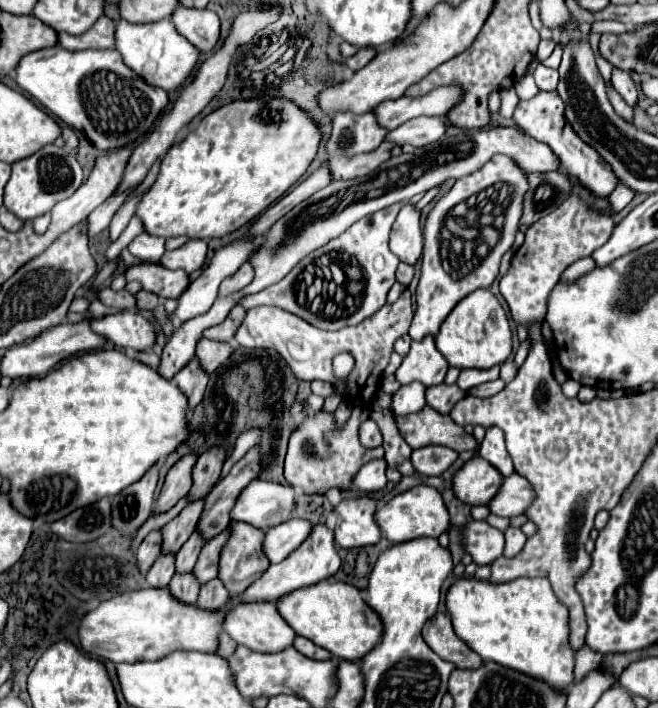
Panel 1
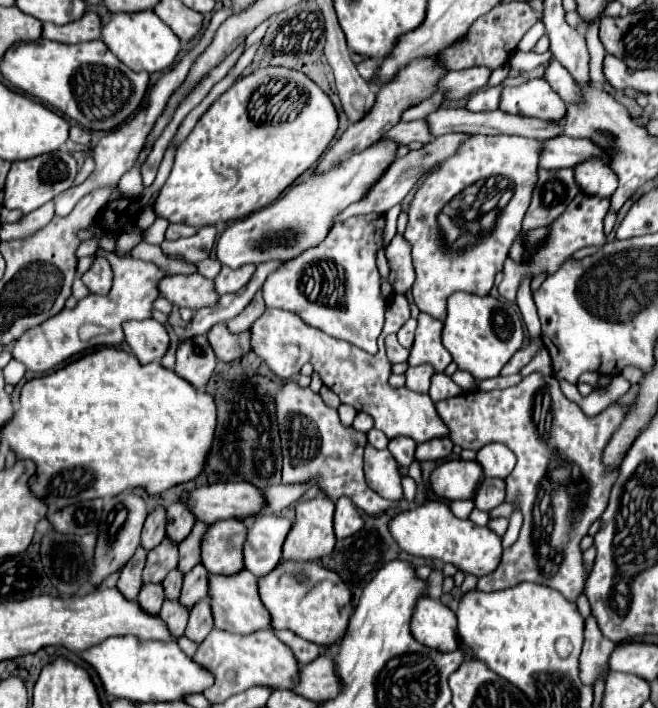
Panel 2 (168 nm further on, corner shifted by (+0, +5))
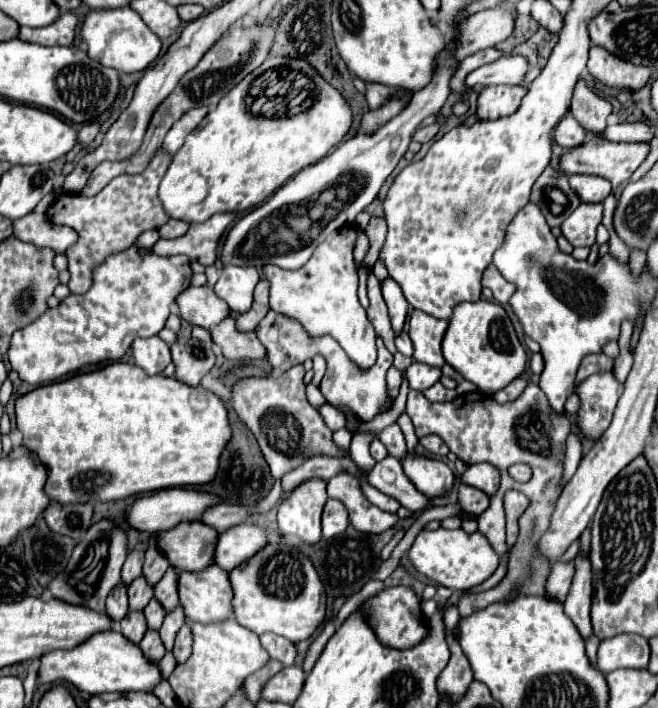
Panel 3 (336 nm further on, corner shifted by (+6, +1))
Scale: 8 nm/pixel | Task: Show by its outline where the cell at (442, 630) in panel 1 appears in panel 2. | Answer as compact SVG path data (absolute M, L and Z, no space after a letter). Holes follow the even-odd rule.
M425 595L419 597L419 601L415 603L415 609L413 609L413 615L411 615L411 635L419 643L423 643L431 649L437 649L437 651L453 651L453 649L459 647L455 627L457 627L457 617L449 607L445 607L437 599L431 599L431 597L425 597Z

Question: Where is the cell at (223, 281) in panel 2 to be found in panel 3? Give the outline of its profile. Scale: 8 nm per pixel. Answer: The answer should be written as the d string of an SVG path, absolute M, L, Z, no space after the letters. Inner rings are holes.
M227 265L221 271L219 281L215 283L215 293L221 297L231 311L243 313L253 303L253 289L259 281L255 267L235 267Z

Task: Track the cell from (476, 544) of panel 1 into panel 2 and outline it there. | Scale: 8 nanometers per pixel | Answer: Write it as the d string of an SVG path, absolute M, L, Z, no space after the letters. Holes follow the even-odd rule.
M427 501L421 507L399 513L395 519L391 519L389 531L403 551L415 557L451 563L459 571L475 577L493 573L501 561L501 537L497 537L489 527L473 525L469 519L457 519L441 501Z

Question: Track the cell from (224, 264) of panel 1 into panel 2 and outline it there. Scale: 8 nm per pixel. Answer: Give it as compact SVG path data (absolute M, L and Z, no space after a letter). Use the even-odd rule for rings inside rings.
M389 137L379 139L379 143L373 143L365 151L341 161L337 169L331 169L327 173L311 173L307 179L291 185L291 189L283 193L275 203L247 215L247 219L239 219L229 225L217 241L217 259L231 269L239 269L247 263L257 265L263 261L285 263L319 245L327 237L333 219L351 203L361 201L371 185L379 181L379 177L383 177L383 173L395 161L397 147L399 145Z

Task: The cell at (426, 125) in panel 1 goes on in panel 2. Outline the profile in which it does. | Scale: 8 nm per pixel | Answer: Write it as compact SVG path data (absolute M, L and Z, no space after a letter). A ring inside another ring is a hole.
M437 109L431 115L427 115L427 123L431 129L433 137L445 135L445 133L481 133L481 135L523 135L523 137L533 137L539 141L557 137L563 133L563 119L561 121L543 121L543 119L533 119L533 117L519 117L519 115L509 115L501 111L483 111L483 113L471 113L465 109Z

